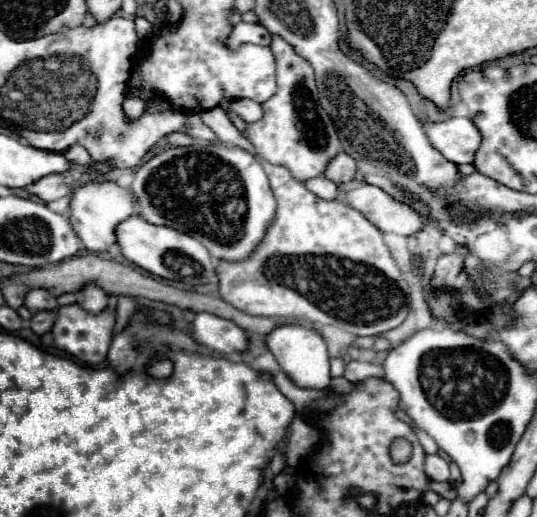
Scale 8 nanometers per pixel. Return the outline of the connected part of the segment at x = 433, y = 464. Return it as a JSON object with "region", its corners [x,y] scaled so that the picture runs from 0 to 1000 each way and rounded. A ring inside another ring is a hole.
{"region":[[[795,880],[791,915],[799,926],[836,930],[836,896],[829,888],[821,888],[818,880]]]}

